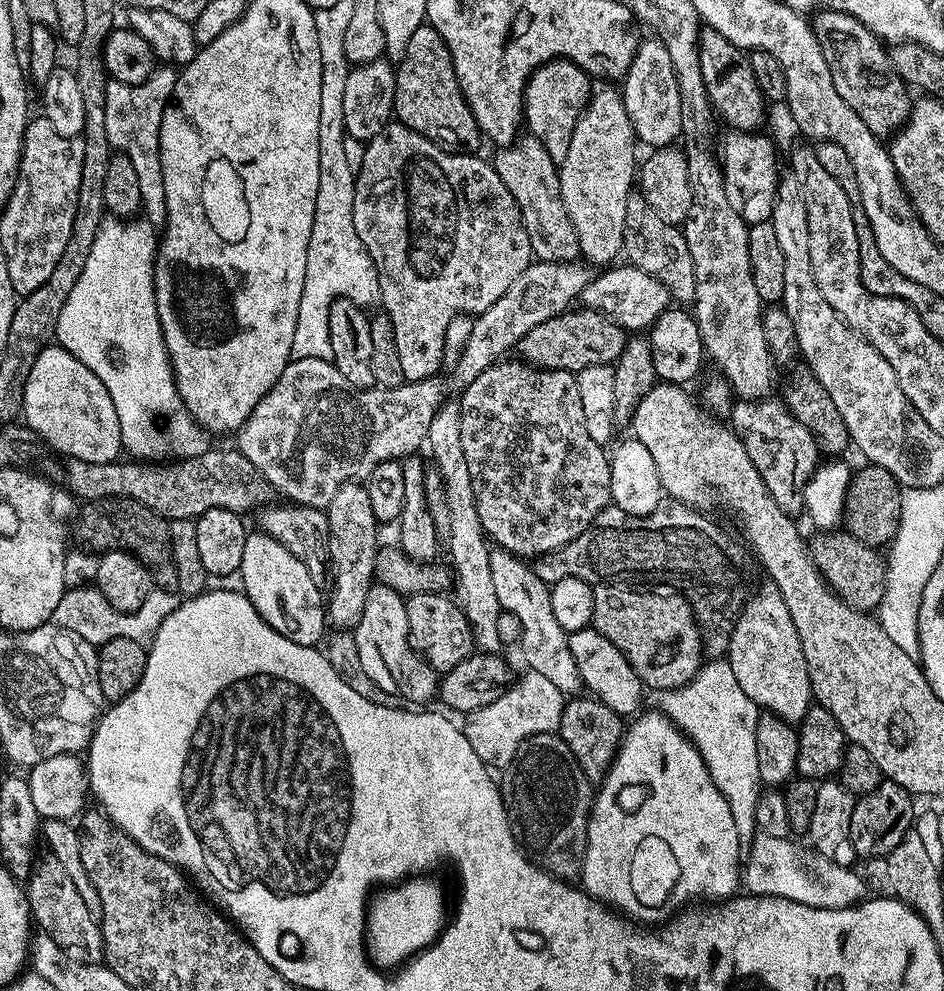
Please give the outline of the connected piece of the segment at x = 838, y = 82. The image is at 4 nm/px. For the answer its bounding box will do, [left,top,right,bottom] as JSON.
[810,10,909,138]

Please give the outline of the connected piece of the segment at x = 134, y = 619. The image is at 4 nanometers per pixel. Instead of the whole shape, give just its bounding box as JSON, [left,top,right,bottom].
[51,586,179,648]

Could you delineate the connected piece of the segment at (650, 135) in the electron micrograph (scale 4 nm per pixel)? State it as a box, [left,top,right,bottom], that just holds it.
[622,38,683,149]

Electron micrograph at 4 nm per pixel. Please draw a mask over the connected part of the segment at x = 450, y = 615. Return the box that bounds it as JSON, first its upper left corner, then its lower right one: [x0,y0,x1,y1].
[407,592,473,674]

